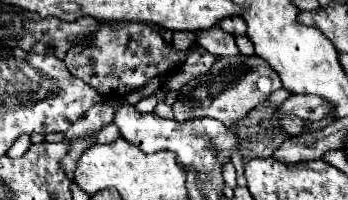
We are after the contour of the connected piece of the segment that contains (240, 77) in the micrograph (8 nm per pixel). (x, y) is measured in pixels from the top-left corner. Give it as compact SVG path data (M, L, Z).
M234 56L234 58L218 58L210 72L196 76L188 84L180 88L180 96L174 110L174 120L194 120L194 118L216 118L226 128L234 128L240 120L248 116L248 112L264 102L272 92L282 88L278 74L266 64L266 60L254 56Z

